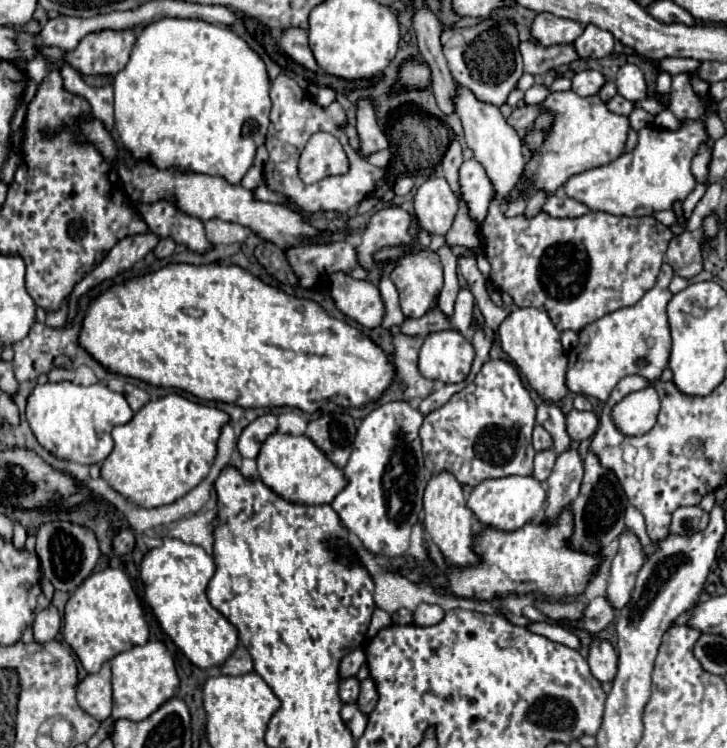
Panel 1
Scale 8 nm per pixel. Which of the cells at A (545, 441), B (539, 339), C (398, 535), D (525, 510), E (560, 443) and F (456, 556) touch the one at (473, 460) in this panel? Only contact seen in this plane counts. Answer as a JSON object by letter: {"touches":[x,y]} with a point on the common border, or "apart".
{"A":{"touches":[531,438]},"B":{"touches":[521,376]},"C":{"touches":[420,427]},"D":{"touches":[502,477]},"E":{"touches":[535,412]},"F":{"touches":[449,473]}}

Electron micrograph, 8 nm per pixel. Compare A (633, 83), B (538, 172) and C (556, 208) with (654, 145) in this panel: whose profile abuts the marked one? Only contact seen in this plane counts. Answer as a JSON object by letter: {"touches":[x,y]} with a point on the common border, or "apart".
{"A":"apart","B":{"touches":[590,169]},"C":{"touches":[577,200]}}

